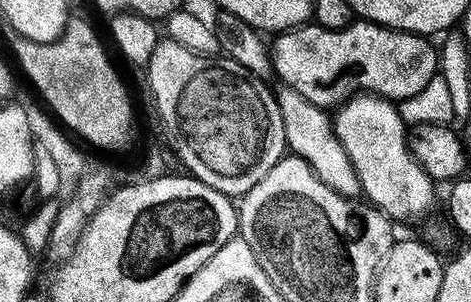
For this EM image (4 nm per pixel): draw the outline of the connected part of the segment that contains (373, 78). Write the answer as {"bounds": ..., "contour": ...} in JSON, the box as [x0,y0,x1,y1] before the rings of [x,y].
{"bounds":[269,20,439,111],"contour":[[[355,20],[343,29],[325,29],[313,23],[285,30],[269,46],[274,77],[298,91],[309,103],[330,111],[359,91],[399,103],[426,87],[439,72],[439,50],[420,33],[389,29],[375,21]]]}

